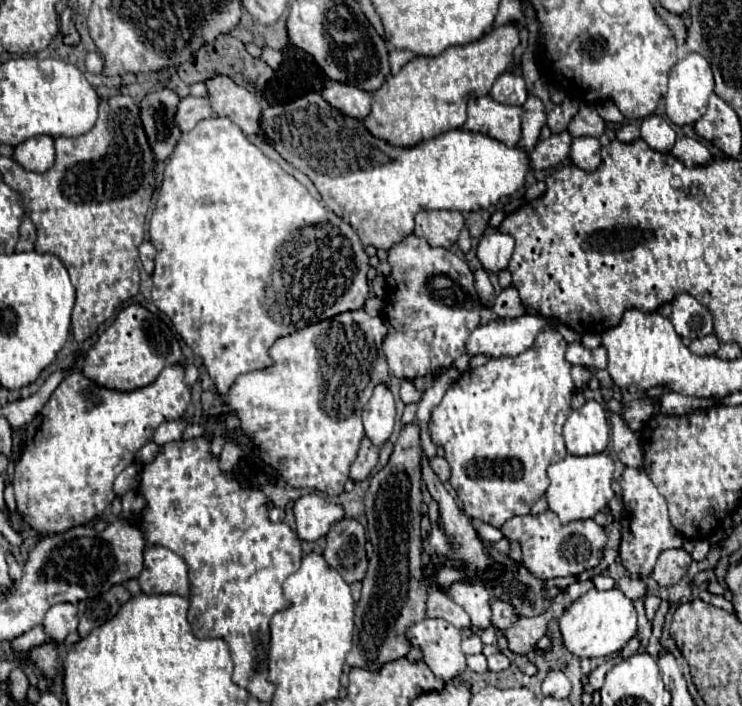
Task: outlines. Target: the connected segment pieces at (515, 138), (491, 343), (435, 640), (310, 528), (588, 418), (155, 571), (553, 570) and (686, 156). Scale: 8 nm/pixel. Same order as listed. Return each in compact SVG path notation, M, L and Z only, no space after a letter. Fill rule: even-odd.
M485 95L469 101L463 129L493 137L507 147L515 147L521 139L521 119L523 107L503 105Z
M523 315L517 319L495 319L487 325L479 325L467 337L465 353L471 357L519 355L533 345L539 329L543 327L545 321L541 321L537 315Z
M423 619L407 629L407 639L419 647L423 661L435 677L451 681L465 669L465 655L461 651L461 631L443 619Z
M309 493L295 503L297 535L303 541L317 541L329 533L329 529L345 519L345 509L341 505L325 501L317 493Z
M587 401L581 409L571 411L563 425L563 437L571 455L603 453L609 443L605 409L597 401Z
M149 547L145 551L145 567L139 575L143 593L175 593L189 597L187 565L165 547Z
M545 511L541 515L513 517L501 527L501 531L509 541L517 539L521 543L523 563L539 579L569 577L595 567L601 561L603 547L607 543L605 529L597 525L593 519L573 521L571 525L559 525L559 519L551 511Z
M679 137L675 141L671 153L679 161L683 161L687 167L691 167L691 165L705 165L711 159L709 149L701 141L691 139L691 137Z

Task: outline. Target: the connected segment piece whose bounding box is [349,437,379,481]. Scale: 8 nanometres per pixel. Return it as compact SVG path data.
M365 437L361 441L361 449L359 449L359 455L355 459L355 463L351 465L351 471L349 471L349 477L353 481L365 481L369 477L369 473L375 469L377 465L377 455L379 455L379 449L375 449L375 445L371 445L371 441Z

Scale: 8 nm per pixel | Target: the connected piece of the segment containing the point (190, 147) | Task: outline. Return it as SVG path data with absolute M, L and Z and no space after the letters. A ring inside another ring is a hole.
M225 117L203 119L199 125L195 125L195 129L181 135L179 143L175 145L173 155L167 161L165 179L163 179L161 193L157 197L155 211L151 215L149 225L151 225L149 241L157 249L155 271L153 271L153 305L173 321L173 327L183 337L183 341L191 347L191 351L195 355L201 357L203 367L209 373L209 377L213 379L215 391L219 395L227 395L229 387L235 383L235 379L239 375L271 367L273 359L269 357L269 349L277 339L287 337L287 335L303 329L305 325L315 325L319 321L333 319L339 313L363 309L363 303L369 295L369 285L367 285L369 257L367 257L357 233L353 231L353 227L349 223L345 223L343 219L339 219L329 209L325 209L321 205L321 201L315 199L303 183L299 183L293 175L283 171L279 163L267 159L255 145L251 145L245 139L241 129Z

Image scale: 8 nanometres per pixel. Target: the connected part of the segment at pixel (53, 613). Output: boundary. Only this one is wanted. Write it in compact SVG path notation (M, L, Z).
M59 603L59 605L53 605L47 615L45 615L45 621L43 621L43 629L45 633L57 641L57 643L63 643L65 637L77 629L77 609L71 605L71 603Z

